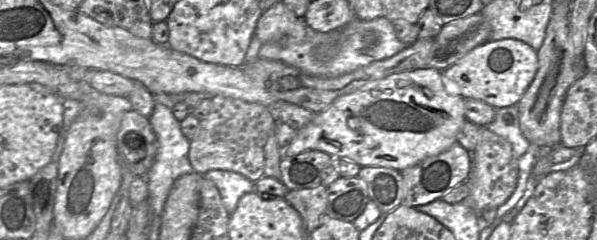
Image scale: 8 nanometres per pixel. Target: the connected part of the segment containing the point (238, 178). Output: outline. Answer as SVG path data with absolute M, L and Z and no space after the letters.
M210 170L203 176L216 185L223 206L229 215L236 210L238 201L244 194L255 190L252 181L236 172Z

